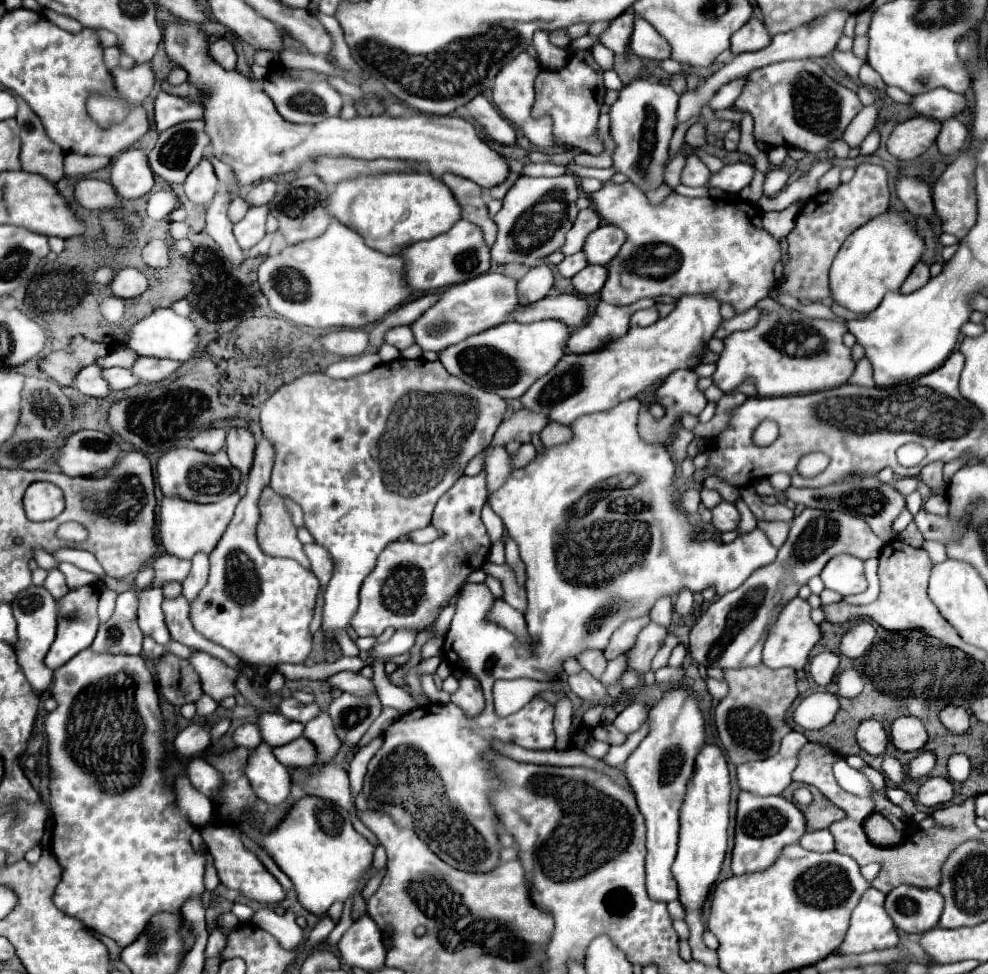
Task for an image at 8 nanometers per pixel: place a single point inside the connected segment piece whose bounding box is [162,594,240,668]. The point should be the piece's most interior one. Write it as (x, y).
(175, 610)

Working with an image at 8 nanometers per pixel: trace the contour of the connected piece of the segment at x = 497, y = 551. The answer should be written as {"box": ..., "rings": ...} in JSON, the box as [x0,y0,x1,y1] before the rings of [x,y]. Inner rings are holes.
{"box":[488,542,505,564],"rings":[[[497,542],[496,544],[492,544],[489,554],[488,560],[495,564],[504,564],[505,560],[505,549],[503,542]]]}

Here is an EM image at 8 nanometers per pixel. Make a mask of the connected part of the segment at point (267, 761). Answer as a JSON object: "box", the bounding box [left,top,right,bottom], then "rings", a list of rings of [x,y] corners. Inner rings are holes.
{"box":[246,744,290,806],"rings":[[[260,744],[250,752],[246,776],[256,796],[270,806],[282,804],[284,798],[288,798],[290,794],[290,774],[284,764],[280,764],[276,756],[272,756],[272,748],[268,744]]]}

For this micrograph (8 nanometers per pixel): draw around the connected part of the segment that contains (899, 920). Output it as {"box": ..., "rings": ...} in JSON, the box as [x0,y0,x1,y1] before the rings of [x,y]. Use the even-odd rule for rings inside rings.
{"box":[884,886,944,934],"rings":[[[898,886],[886,894],[884,908],[892,918],[894,926],[908,932],[920,934],[934,928],[940,920],[944,898],[938,890],[916,888],[916,886]]]}

